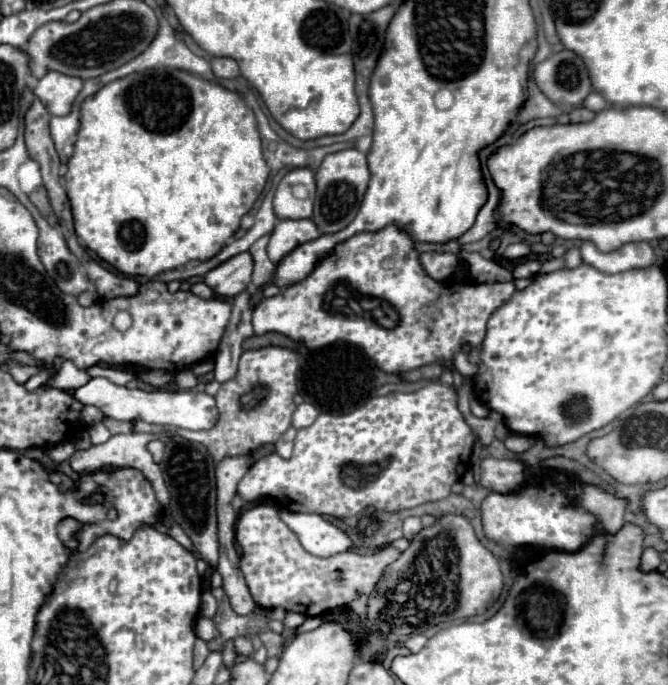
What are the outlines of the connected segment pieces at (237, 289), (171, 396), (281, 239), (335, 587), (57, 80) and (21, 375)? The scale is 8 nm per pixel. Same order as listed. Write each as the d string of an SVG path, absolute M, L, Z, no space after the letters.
M249 251L239 253L237 257L231 257L229 261L211 269L205 275L205 283L221 297L235 297L251 285L253 265L255 261Z
M93 377L85 385L73 389L73 397L79 399L83 405L95 405L99 407L107 417L117 421L131 421L131 419L143 419L147 423L157 425L169 425L179 429L209 429L217 423L217 407L215 399L207 393L197 391L143 391L143 389L127 389L111 383L103 377Z
M281 219L271 233L271 241L267 245L269 259L273 263L279 263L289 251L293 251L297 245L317 239L321 233L317 225L313 225L311 219Z
M255 505L239 515L237 543L241 545L241 571L253 595L253 601L263 609L281 607L285 611L297 611L307 617L325 613L327 609L343 607L357 597L357 591L369 595L385 565L393 563L399 555L397 549L383 549L373 555L339 553L329 559L307 553L295 533L279 519L279 511L271 505Z
M49 71L33 87L33 95L47 107L51 115L67 115L73 99L81 91L83 81L79 77L69 77L57 71Z
M9 363L9 365L7 365L7 371L13 375L13 379L15 379L15 381L25 383L31 375L39 373L41 369L37 369L37 367L23 367L23 365L17 365L17 363Z

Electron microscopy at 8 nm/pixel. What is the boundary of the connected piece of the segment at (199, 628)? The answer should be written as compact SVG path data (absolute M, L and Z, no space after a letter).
M197 619L195 621L195 633L203 641L207 641L207 635L219 635L219 631L215 629L215 625L209 619Z

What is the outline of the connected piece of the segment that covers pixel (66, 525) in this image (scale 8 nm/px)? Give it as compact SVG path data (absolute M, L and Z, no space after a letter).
M63 519L59 523L59 537L61 541L69 547L69 549L75 549L77 547L77 541L75 541L75 531L77 531L79 523L75 519Z

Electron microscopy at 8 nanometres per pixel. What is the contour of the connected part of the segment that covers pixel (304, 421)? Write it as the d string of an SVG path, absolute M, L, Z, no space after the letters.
M301 403L295 413L293 413L293 427L295 429L303 429L303 427L309 427L311 423L315 423L315 419L319 417L317 409L313 409L313 405L309 403Z

